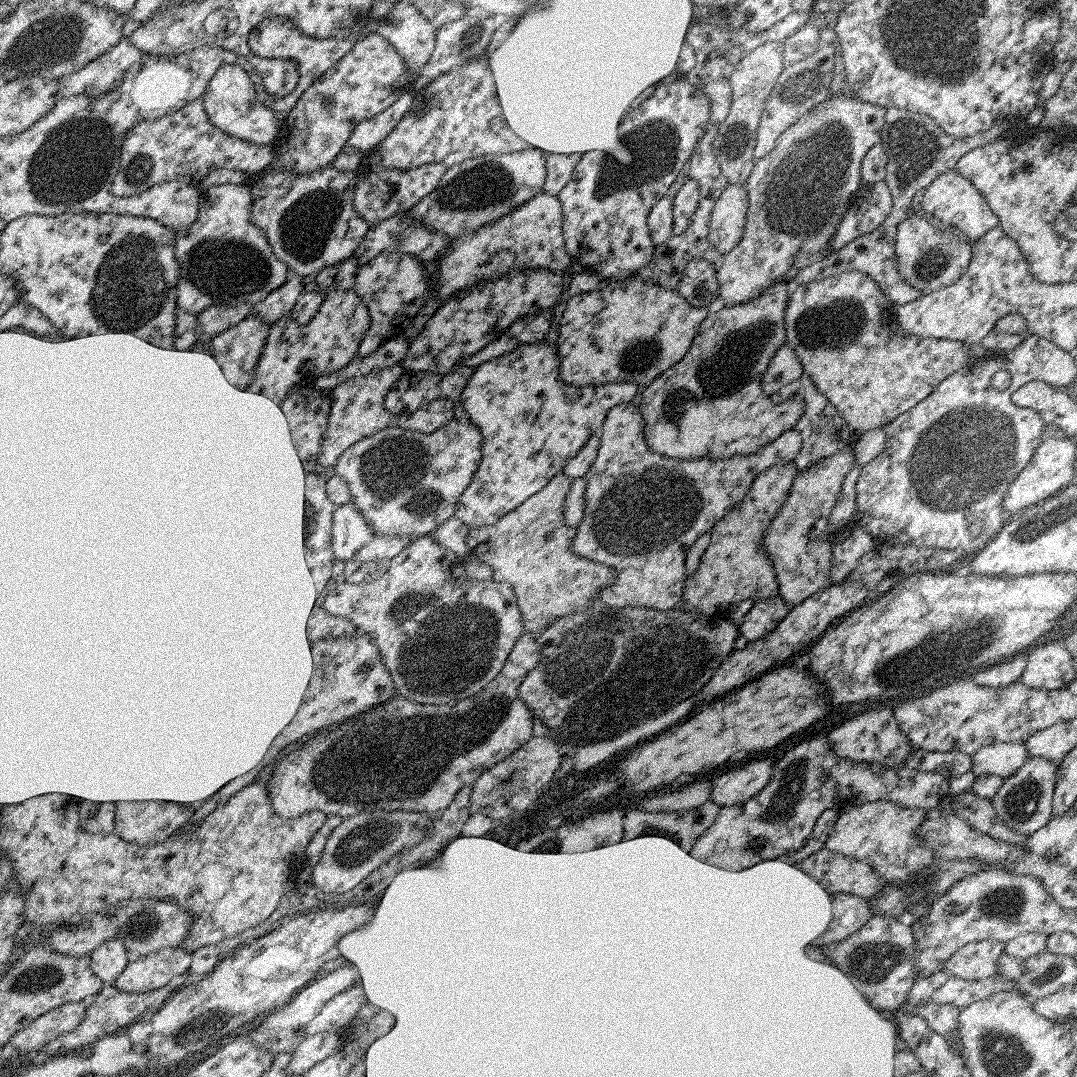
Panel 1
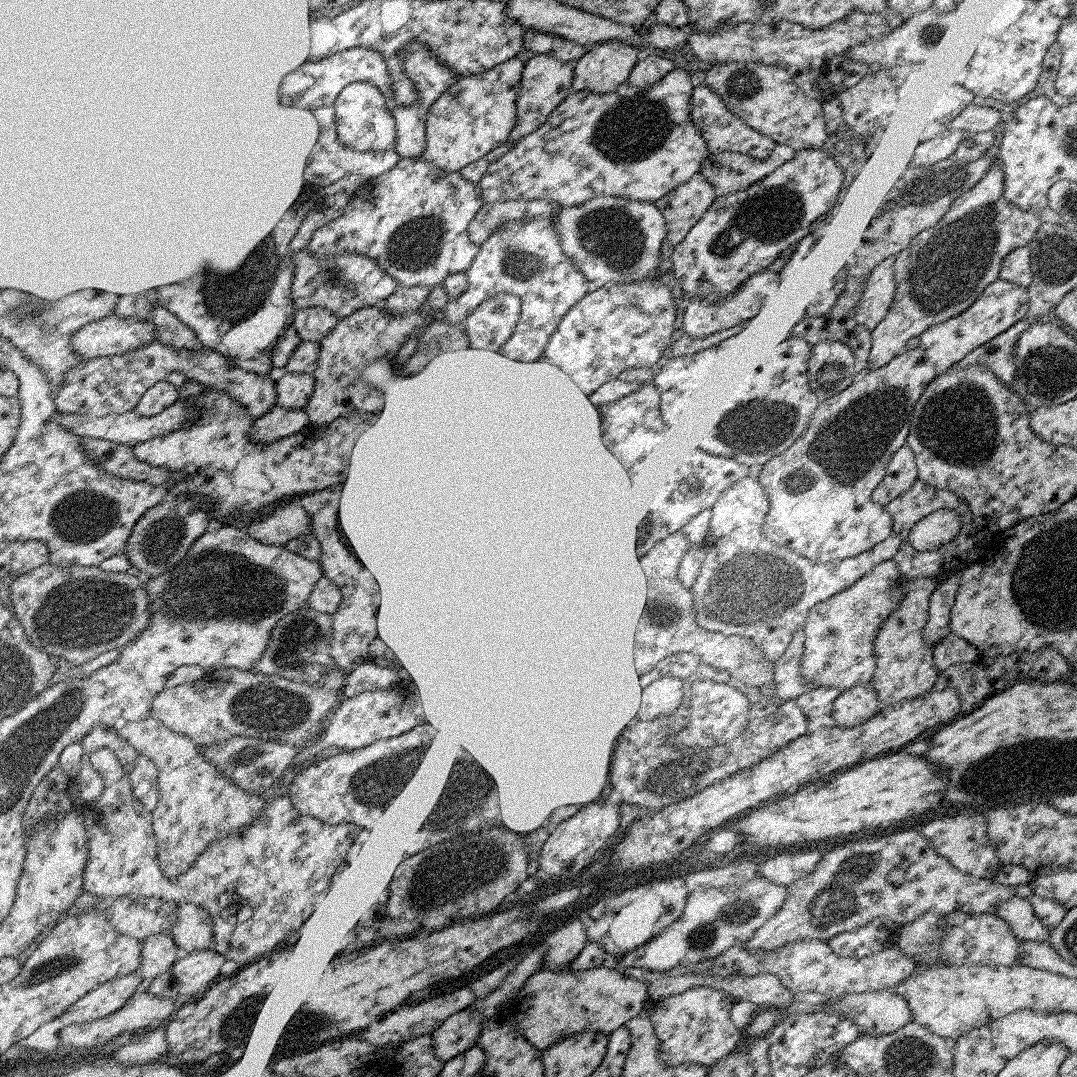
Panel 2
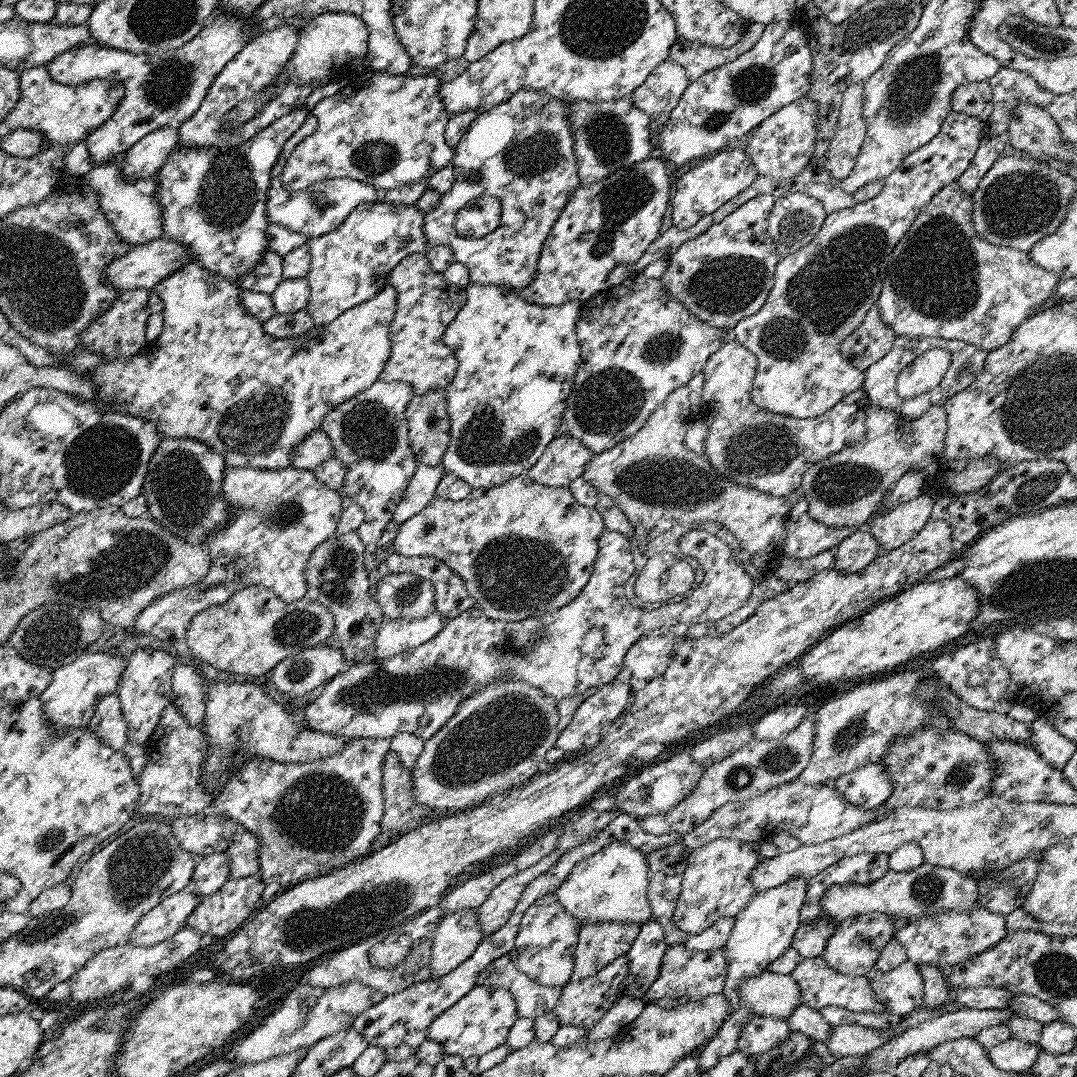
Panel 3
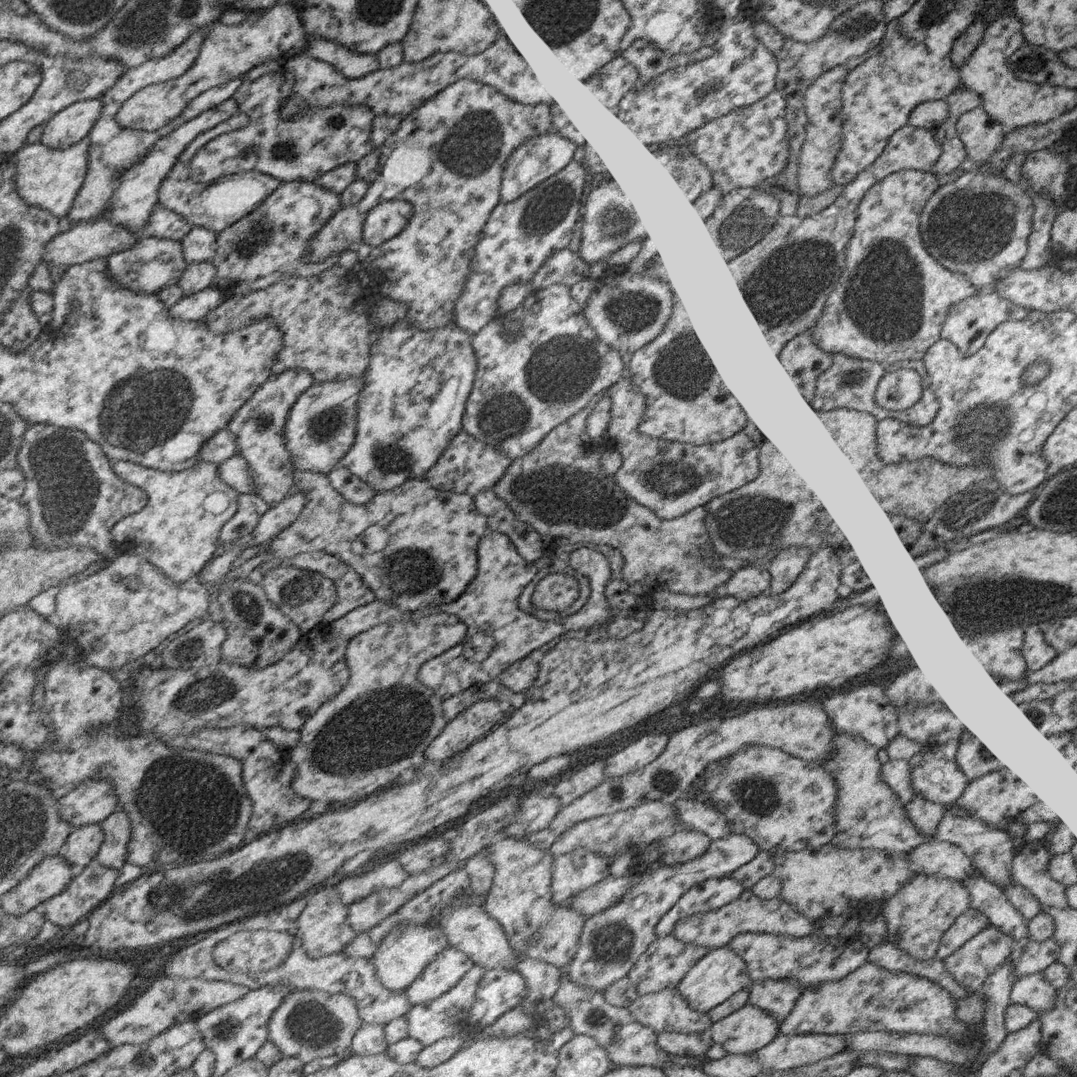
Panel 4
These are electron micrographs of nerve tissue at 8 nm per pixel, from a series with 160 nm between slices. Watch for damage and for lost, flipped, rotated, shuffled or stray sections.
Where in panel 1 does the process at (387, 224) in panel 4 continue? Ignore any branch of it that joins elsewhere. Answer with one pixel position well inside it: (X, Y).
(395, 286)

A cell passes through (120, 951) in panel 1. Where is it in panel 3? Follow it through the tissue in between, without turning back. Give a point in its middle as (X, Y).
(212, 874)

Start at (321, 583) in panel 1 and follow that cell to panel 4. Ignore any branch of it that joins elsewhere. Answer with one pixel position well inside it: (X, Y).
(260, 426)

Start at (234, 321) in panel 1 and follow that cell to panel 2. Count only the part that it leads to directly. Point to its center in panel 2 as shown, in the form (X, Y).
(314, 324)

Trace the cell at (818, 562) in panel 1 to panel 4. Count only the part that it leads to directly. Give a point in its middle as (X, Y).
(788, 567)

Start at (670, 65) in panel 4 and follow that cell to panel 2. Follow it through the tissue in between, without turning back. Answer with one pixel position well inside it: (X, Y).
(731, 173)

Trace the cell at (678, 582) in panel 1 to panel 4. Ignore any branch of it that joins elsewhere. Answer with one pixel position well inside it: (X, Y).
(671, 478)

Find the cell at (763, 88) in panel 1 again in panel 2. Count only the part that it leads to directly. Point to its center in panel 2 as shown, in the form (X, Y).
(945, 145)

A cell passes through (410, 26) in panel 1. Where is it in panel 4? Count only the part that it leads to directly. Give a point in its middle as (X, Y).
(451, 20)

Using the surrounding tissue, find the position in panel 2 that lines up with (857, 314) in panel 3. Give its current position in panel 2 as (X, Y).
(882, 466)

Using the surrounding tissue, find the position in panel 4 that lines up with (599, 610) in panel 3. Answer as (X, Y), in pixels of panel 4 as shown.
(483, 616)

